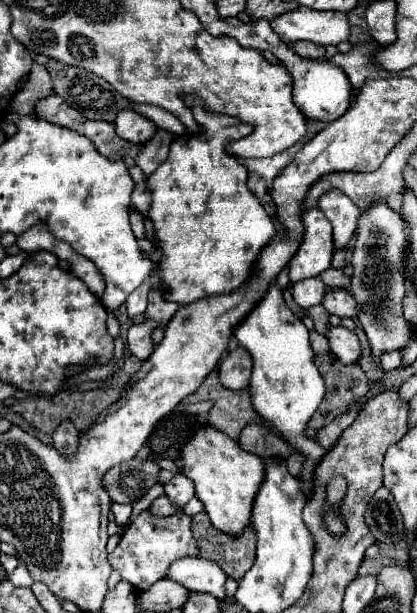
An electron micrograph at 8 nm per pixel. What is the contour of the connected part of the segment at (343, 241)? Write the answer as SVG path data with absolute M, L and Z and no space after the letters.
M326 194L324 198L320 198L318 208L334 228L334 250L346 248L358 228L360 210L356 210L356 206L352 206L352 200L344 198L344 194Z

